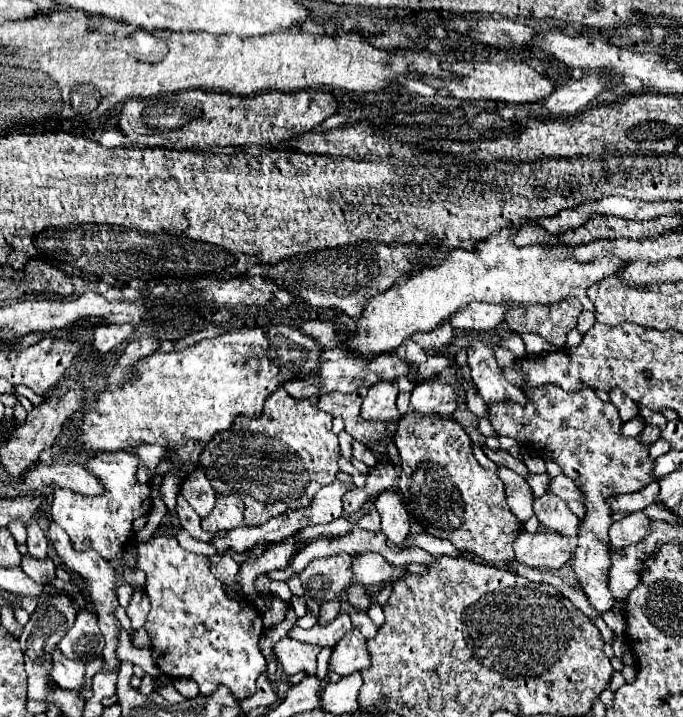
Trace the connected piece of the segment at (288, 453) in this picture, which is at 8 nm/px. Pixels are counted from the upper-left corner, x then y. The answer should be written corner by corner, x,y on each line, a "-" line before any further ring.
276,389
272,397
266,399
260,419
238,417
228,431
214,435
214,439
206,443
200,455
200,465
204,467
206,477
212,479
216,493
242,495
242,501
246,505
246,525
256,527
288,509
306,507
316,491
336,479
338,453
340,445
338,437
332,433
332,417
318,409
318,397
306,397
296,401
282,389

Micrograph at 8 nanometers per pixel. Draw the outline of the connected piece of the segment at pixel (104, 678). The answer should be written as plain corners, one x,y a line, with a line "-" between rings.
96,673
92,679
92,691
96,699
116,695
116,675
118,673

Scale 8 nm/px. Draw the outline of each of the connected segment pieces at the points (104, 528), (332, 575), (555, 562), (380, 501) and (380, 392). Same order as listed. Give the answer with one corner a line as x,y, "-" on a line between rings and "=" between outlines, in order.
122,451
122,453
100,453
84,465
94,477
98,477
104,485
102,495
82,495
74,493
70,489
56,489
54,501
52,501
52,519
70,535
70,541
76,551
96,549
104,559
118,559
120,553
128,547
128,543
134,537
132,523
142,515
142,503
144,503
144,515
152,507
152,491
148,483
138,483
136,469
138,469
138,457
=
338,553
332,557
324,557
324,559
312,559
308,563
308,567
300,573
300,581
306,589
306,603
314,611
314,615
320,613
320,605
324,601
336,599
346,587
352,585
352,561
354,561
354,557
356,555
352,555
352,553
=
522,531
514,541
516,561
538,569
560,569
572,557
572,543
568,537
552,531
528,533
=
386,489
376,497
374,505
382,517
382,531
386,533
388,541
402,545
410,531
410,515
402,505
400,493
396,489
=
378,381
376,385
368,387
368,395
362,403
362,417
368,421
398,419
400,413
396,409
396,395
398,395
396,381

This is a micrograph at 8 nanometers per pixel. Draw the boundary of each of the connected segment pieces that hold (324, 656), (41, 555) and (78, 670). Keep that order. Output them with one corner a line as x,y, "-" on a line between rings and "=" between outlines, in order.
324,647
320,651
320,655
317,657
317,673
316,676
324,680
328,674
328,666
330,661
330,655
332,655
332,649
330,647
=
30,523
28,525
28,555
36,557
36,559
46,559
46,551
48,551
48,539
42,531
42,527
38,523
=
58,649
52,651
52,679
66,689
80,689
84,685
84,663
66,659

